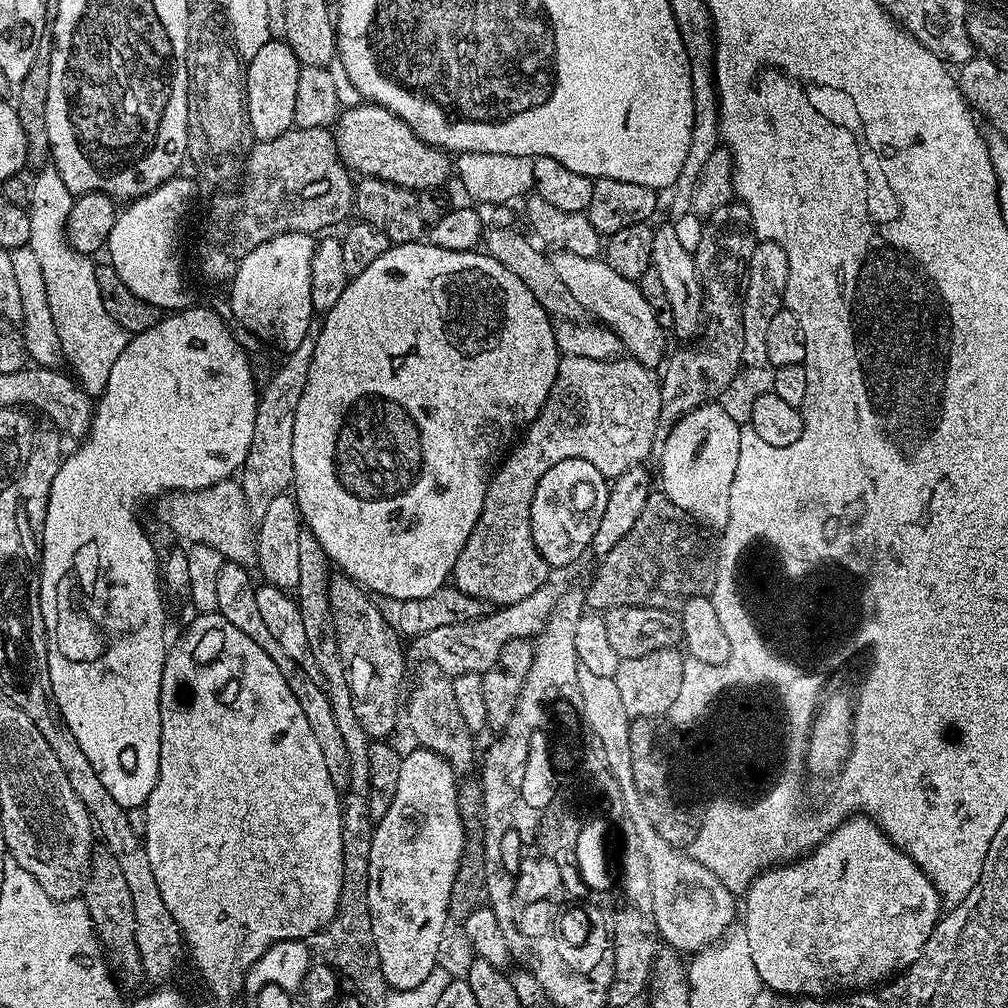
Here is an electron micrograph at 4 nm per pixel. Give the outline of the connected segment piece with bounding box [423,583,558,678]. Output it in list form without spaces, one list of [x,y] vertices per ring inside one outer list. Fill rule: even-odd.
[[[546,583],[534,594],[522,598],[513,604],[497,607],[489,614],[481,615],[479,620],[471,620],[465,624],[443,624],[430,630],[423,637],[424,648],[433,660],[435,667],[451,678],[467,672],[485,673],[498,662],[498,654],[511,640],[526,640],[539,636],[546,626],[550,612],[554,610],[557,589]]]

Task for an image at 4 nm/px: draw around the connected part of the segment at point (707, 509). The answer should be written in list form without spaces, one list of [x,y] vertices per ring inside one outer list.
[[[720,402],[703,404],[686,414],[663,437],[664,449],[660,452],[659,487],[666,494],[666,498],[670,498],[670,502],[674,502],[674,506],[678,506],[678,510],[689,521],[697,525],[705,524],[706,527],[716,530],[723,530],[732,518],[734,470],[738,470],[738,450],[742,439],[735,418],[722,405]]]

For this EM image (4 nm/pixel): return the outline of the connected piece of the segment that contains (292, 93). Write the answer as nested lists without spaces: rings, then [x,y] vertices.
[[[271,39],[246,64],[248,124],[257,141],[278,138],[294,124],[294,97],[298,95],[298,74],[302,65],[284,39]]]

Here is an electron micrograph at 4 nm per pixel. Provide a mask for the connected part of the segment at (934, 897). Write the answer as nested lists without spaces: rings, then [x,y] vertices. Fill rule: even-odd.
[[[863,814],[853,815],[837,823],[836,827],[813,848],[816,849],[797,864],[788,864],[785,868],[772,866],[761,872],[743,893],[745,896],[742,931],[750,946],[750,958],[754,958],[754,970],[758,970],[761,985],[765,989],[793,998],[828,998],[833,994],[847,993],[849,990],[871,989],[909,968],[924,953],[934,926],[942,915],[940,896],[936,893],[936,888],[930,882],[930,878],[905,854],[903,848],[894,847],[892,841],[881,832],[873,820]]]

